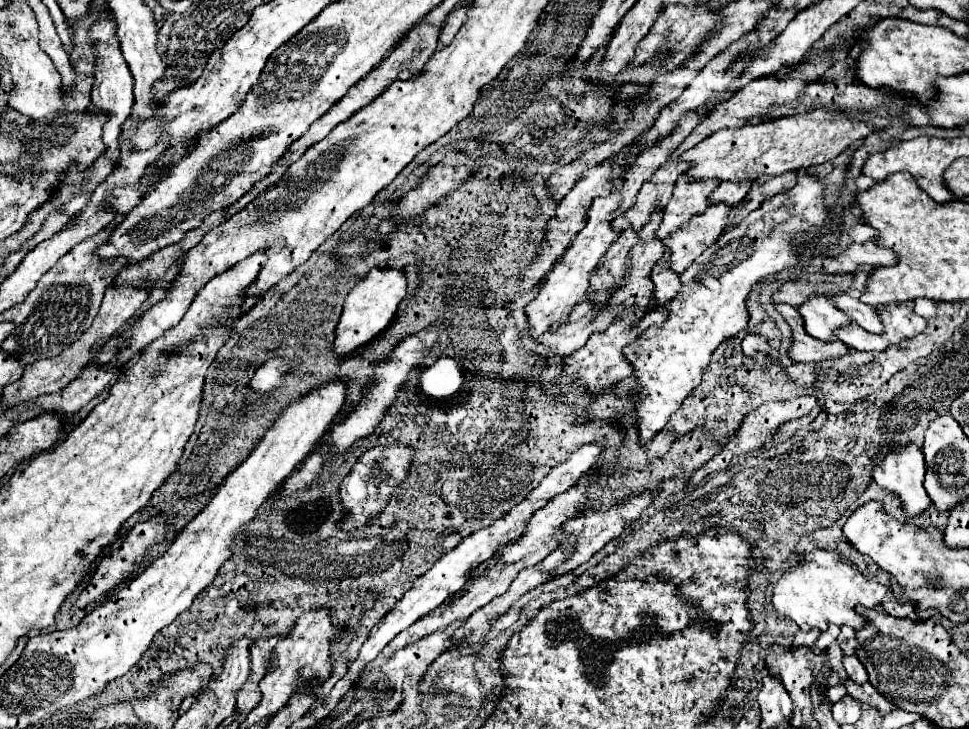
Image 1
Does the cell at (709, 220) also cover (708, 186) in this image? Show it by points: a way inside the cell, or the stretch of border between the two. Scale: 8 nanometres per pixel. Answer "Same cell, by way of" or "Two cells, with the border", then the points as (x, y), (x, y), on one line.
Two cells, with the border (662, 240), (666, 239), (671, 232), (680, 229), (693, 216), (704, 213), (706, 209), (710, 208), (711, 204)

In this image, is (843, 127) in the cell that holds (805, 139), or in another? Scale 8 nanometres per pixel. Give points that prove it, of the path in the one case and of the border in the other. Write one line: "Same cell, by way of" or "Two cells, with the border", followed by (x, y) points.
Same cell, by way of (824, 138)

